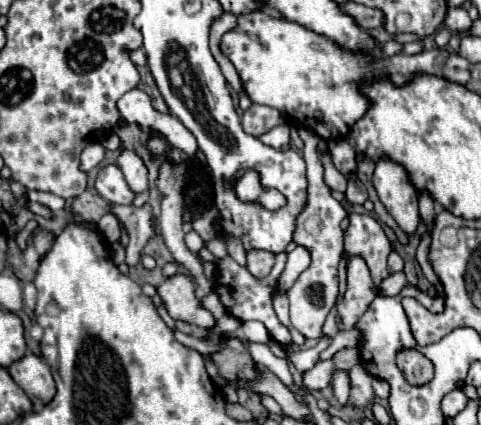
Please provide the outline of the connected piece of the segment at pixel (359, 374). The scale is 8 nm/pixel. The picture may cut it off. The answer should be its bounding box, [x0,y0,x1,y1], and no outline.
[350,363,374,409]

